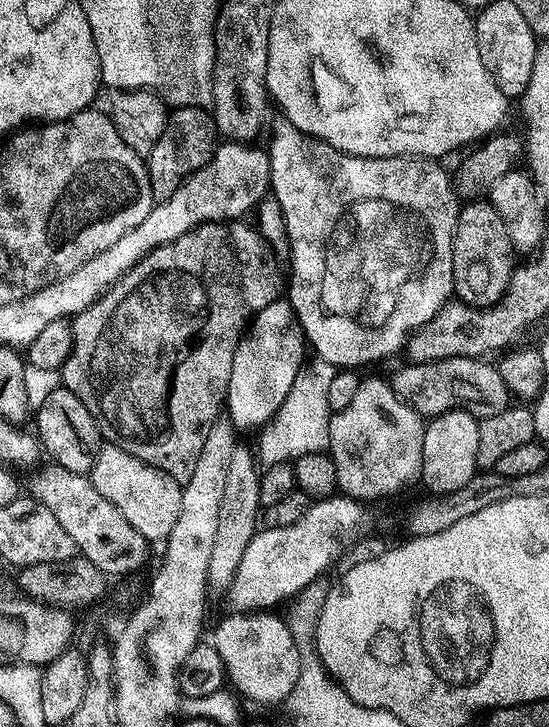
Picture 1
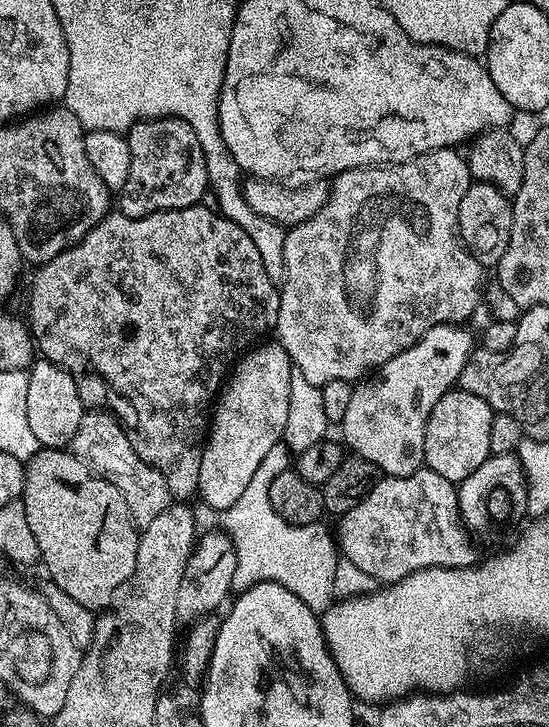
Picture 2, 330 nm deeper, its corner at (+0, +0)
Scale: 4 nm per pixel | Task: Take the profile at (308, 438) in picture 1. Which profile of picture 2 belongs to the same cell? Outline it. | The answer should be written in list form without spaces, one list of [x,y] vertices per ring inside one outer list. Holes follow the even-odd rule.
[[[282,442],[276,444],[268,451],[266,458],[258,462],[258,470],[254,470],[254,478],[250,478],[238,502],[222,513],[222,528],[232,539],[236,555],[232,586],[233,589],[243,590],[262,582],[274,582],[298,594],[298,598],[302,598],[312,612],[323,614],[334,603],[332,591],[336,588],[338,561],[334,551],[334,536],[328,533],[324,522],[298,526],[287,524],[278,514],[274,514],[274,506],[270,506],[270,482],[274,482],[278,474],[289,471],[289,468],[288,448]]]

